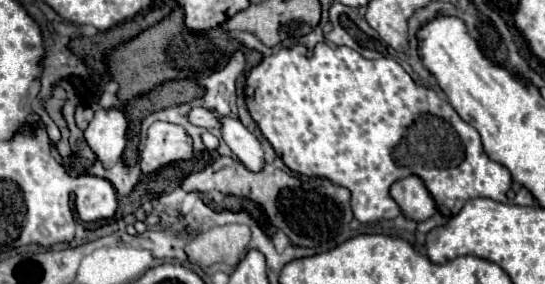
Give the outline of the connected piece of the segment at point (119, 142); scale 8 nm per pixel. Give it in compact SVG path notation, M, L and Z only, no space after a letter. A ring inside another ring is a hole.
M103 109L95 111L89 127L85 129L85 139L97 159L103 165L113 165L125 149L127 143L127 117L119 109Z

